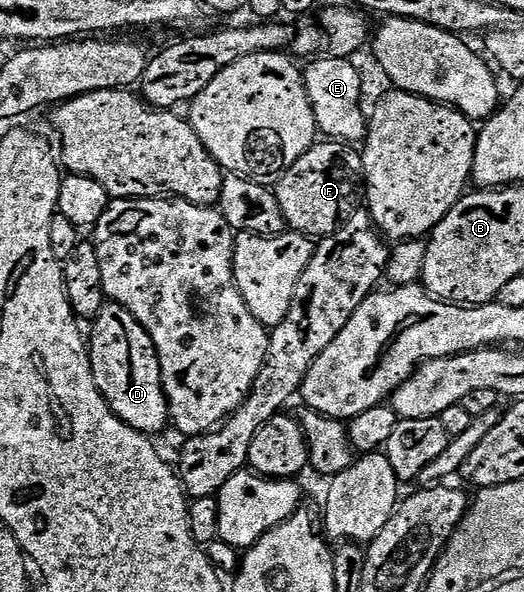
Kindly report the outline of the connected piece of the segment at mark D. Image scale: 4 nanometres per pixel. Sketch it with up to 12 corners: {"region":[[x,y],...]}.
{"region":[[118,303],[92,319],[106,404],[157,436],[171,422],[152,337]]}

